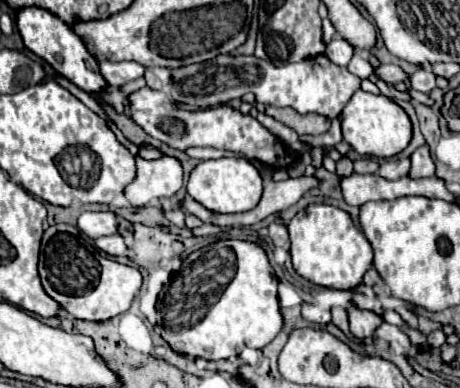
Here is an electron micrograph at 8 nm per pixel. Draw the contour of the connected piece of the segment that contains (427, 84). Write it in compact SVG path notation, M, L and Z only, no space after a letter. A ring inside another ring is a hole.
M418 70L418 72L414 72L410 76L410 82L412 82L414 90L424 92L424 94L430 94L436 88L436 76L430 70Z

